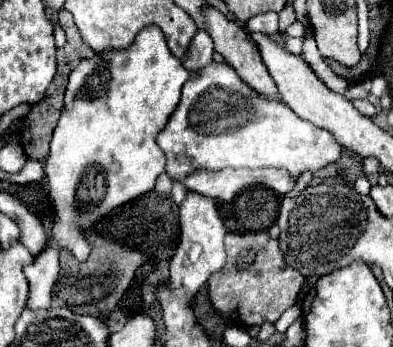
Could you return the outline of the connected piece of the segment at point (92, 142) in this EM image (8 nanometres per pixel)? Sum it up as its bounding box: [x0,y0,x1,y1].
[25,25,191,311]

